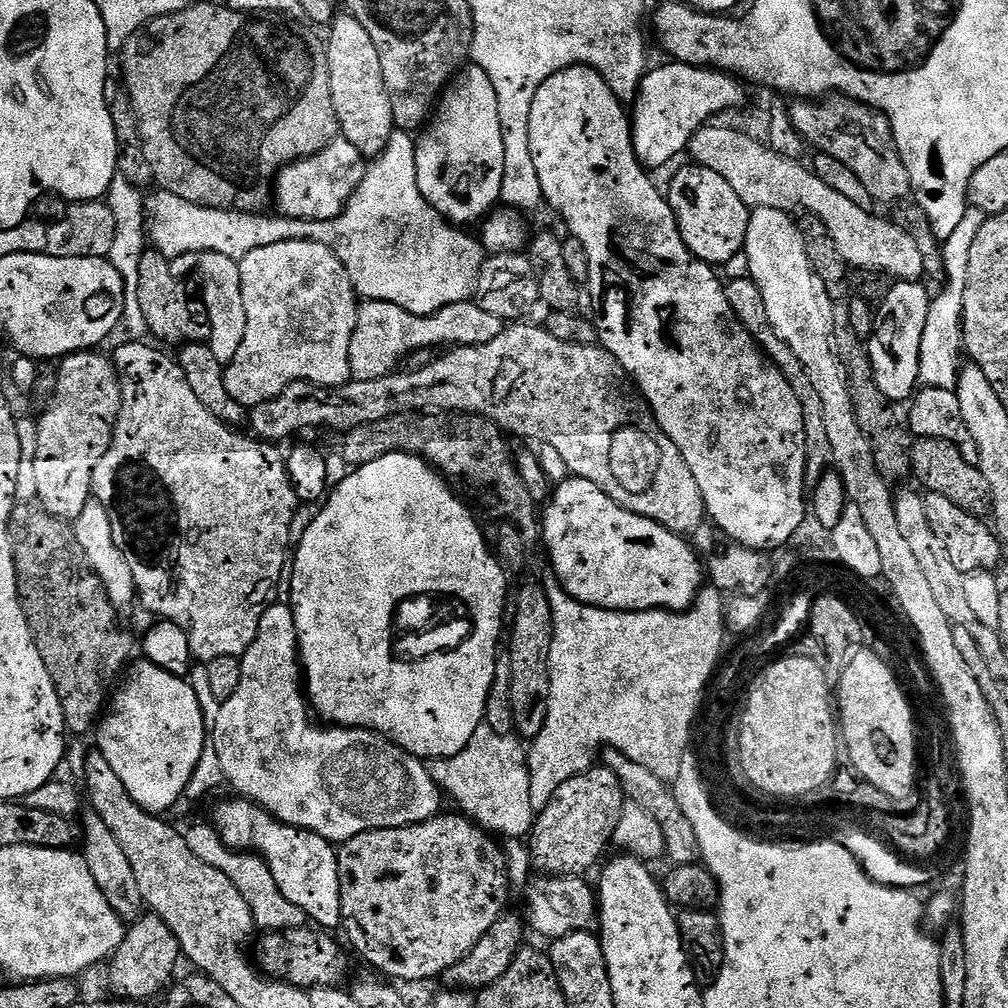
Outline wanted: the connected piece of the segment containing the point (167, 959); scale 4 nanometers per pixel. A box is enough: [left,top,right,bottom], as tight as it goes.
[108,914,181,1002]

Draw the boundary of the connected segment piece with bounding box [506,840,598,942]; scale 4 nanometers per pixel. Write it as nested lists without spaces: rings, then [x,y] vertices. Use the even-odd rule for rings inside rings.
[[[519,840],[507,841],[506,859],[511,887],[513,889],[525,887],[524,900],[532,907],[531,931],[533,928],[538,935],[545,936],[545,941],[551,942],[571,932],[582,932],[591,929],[597,923],[598,896],[593,885],[591,888],[587,884],[587,879],[578,876],[536,874],[536,877],[528,884],[528,879],[531,878],[532,872],[534,873],[532,853],[529,845]]]

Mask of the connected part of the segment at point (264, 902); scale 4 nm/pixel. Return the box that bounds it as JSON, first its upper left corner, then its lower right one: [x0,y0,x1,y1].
[186,822,293,932]

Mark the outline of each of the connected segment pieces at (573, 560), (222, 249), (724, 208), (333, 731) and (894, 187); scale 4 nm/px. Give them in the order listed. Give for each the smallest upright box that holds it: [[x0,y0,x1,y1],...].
[[542,478,706,612],[144,130,486,316],[666,162,750,266],[210,602,442,845],[792,98,913,205]]

